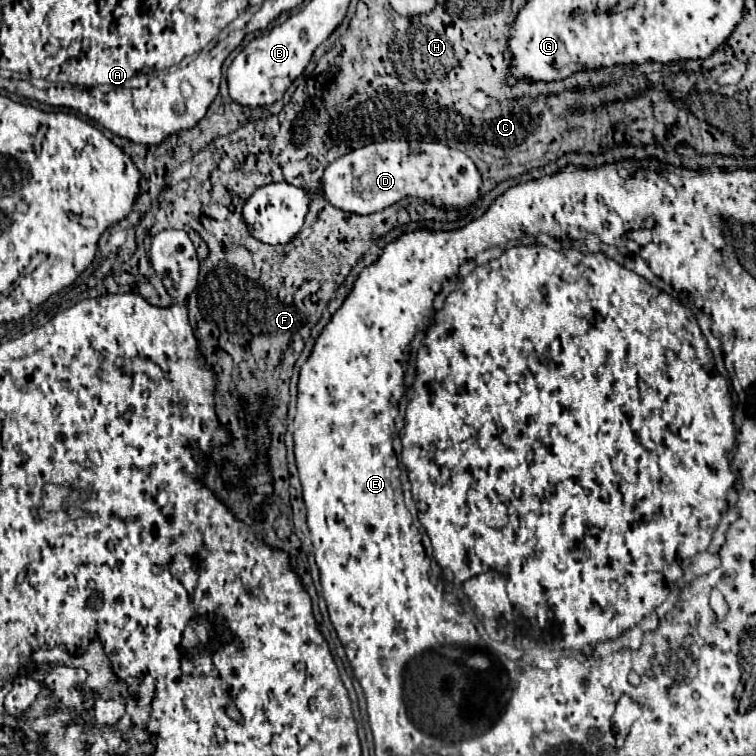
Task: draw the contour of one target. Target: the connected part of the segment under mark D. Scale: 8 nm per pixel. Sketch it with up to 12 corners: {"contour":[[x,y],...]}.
{"contour":[[381,141],[325,169],[331,205],[357,215],[405,195],[461,211],[481,173],[441,143]]}

